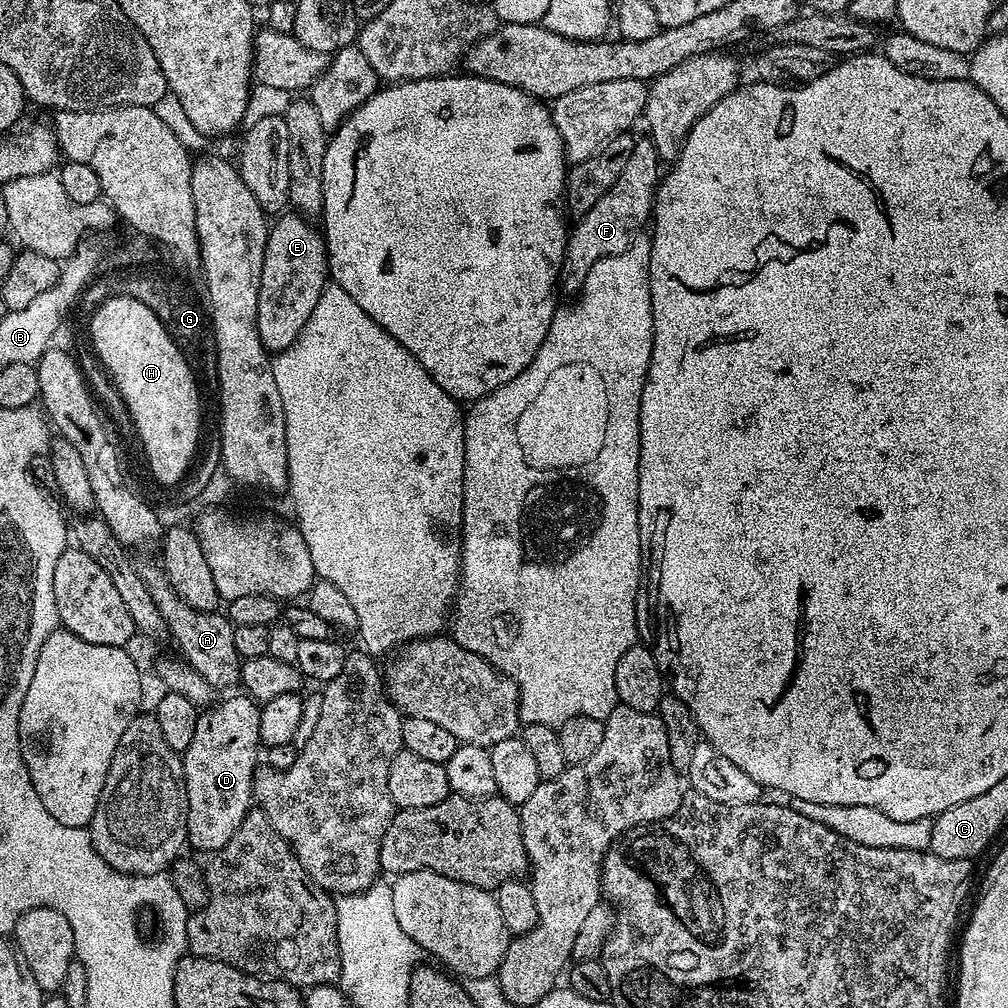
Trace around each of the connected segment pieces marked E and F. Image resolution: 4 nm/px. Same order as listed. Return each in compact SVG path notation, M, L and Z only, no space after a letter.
M281 215L277 219L281 220L269 227L258 286L258 334L272 354L286 350L296 341L330 280L323 231L303 215L288 215Z
M643 139L633 143L630 158L622 174L618 174L618 182L604 191L602 198L590 206L586 215L575 221L576 228L574 224L564 251L564 266L560 269L559 287L563 291L565 288L572 294L579 293L584 287L590 266L607 256L622 254L622 250L629 248L634 237L643 229L640 227L649 223L656 185L662 176L662 161L651 139Z

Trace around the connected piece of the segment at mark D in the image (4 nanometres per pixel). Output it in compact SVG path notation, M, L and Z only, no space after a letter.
M228 694L224 701L213 703L211 706L203 709L198 718L198 726L194 726L194 739L191 740L190 746L182 753L184 761L184 781L186 782L186 798L188 799L188 844L196 847L200 852L208 852L207 854L215 854L219 852L222 846L226 846L226 842L230 842L230 838L234 838L234 830L238 830L238 826L242 826L242 822L248 817L250 809L253 807L252 799L252 779L258 767L256 761L256 748L261 747L260 742L260 709L261 705L253 700L247 694L239 694L240 696L232 696L236 694Z

